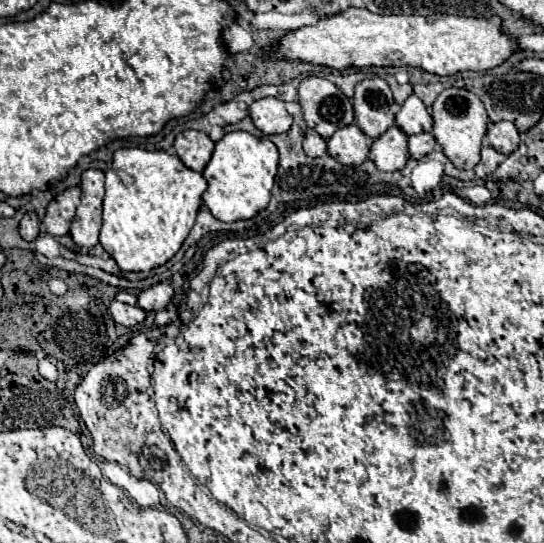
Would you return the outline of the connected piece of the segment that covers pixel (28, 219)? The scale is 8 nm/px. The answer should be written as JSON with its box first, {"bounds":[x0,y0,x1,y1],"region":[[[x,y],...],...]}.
{"bounds":[20,213,40,241],"region":[[[26,213],[20,221],[20,235],[24,241],[34,241],[40,233],[40,221],[36,213]]]}

